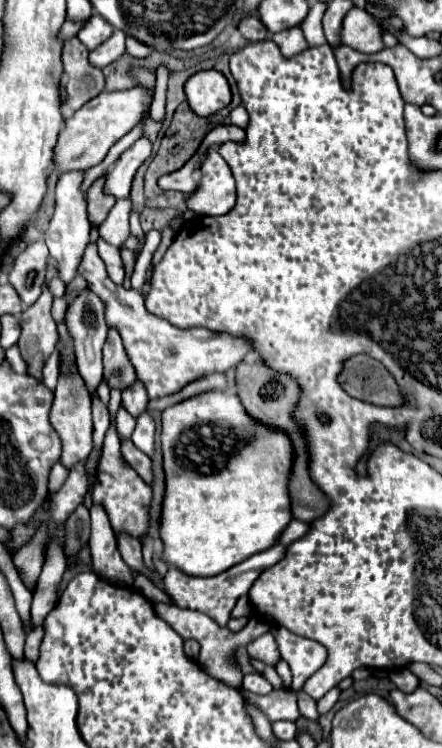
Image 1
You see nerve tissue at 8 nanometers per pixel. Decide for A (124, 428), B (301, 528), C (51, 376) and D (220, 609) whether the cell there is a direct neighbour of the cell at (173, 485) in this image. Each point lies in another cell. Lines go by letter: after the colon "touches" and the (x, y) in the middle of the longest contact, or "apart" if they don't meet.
A: apart
B: touches (284, 530)
C: apart
D: touches (220, 572)

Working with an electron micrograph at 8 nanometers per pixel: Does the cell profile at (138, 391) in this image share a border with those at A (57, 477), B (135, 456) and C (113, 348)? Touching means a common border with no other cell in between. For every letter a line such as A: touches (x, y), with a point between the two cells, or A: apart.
A: apart
B: apart
C: touches (129, 386)

